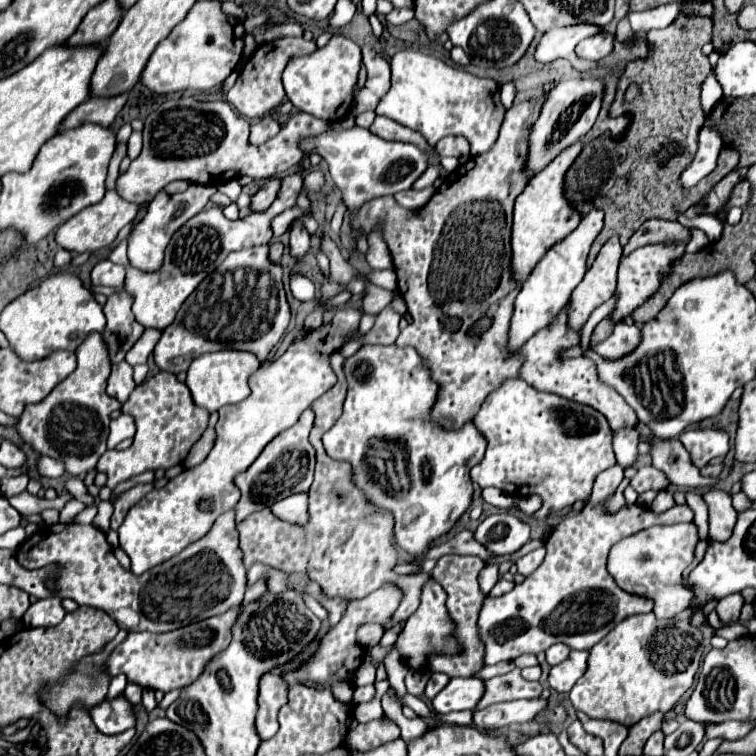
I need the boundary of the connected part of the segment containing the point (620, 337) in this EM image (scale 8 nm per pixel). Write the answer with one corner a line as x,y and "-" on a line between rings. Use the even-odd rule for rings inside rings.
622,321
604,341
590,345
590,349
596,351
596,355
600,355
602,359
620,359
622,355
630,355
638,343
640,343
640,329
636,325

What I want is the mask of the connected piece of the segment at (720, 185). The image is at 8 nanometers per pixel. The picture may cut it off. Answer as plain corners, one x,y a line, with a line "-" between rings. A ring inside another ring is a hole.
738,167
738,169
730,171
726,177
722,177
716,183
716,187
712,191
708,191
708,195
704,195
700,199
700,205
704,207
704,213
706,215
714,215
716,219
724,221
726,219
724,207
728,205
728,199
732,195
732,189
736,187
736,183
740,183
740,181
746,179
746,173
748,173
746,167

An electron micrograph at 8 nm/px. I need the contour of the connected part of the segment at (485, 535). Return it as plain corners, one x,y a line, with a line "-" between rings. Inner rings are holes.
510,513
490,515
478,525
478,541
494,555
510,555
530,539
530,527

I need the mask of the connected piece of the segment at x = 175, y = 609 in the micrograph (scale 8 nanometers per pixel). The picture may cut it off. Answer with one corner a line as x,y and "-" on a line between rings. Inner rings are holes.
234,511
223,513
216,519
210,533
204,539
200,539
198,543
192,543
176,557
152,567
150,571
142,573
140,577
132,575
118,563
118,559
112,555
112,547
108,545
104,531
96,529
94,525
68,525
66,527
64,523
58,523
58,525
42,527
18,547
16,561
24,569
42,569
46,565
58,565
58,569
46,577
48,589
58,599
72,599
78,605
98,607
98,609
106,611
108,615
112,615
114,611
118,611
122,607
130,607
140,613
138,631
164,633
164,631
172,631
182,625
188,625
192,621
202,621
202,619
208,619
214,615
222,615
224,611
238,607
242,603
244,589
246,589
246,569
242,563
239,534
234,520

